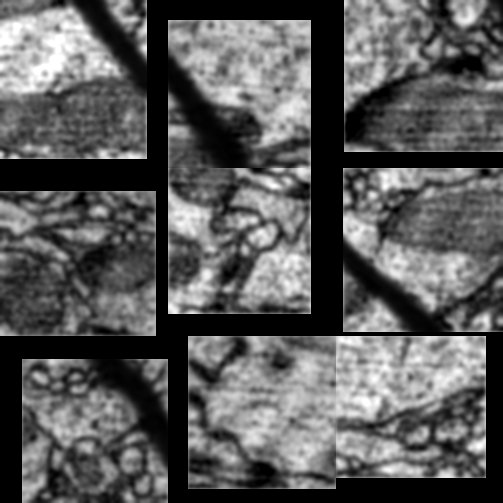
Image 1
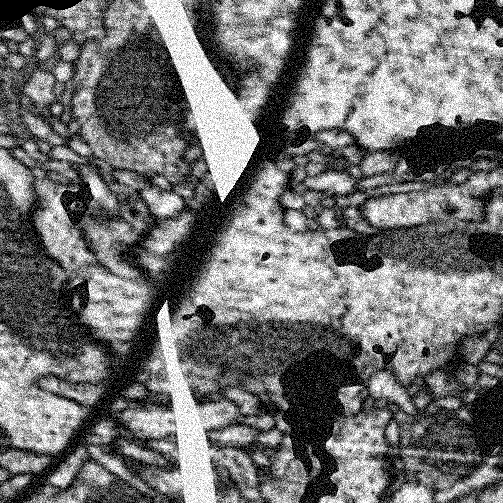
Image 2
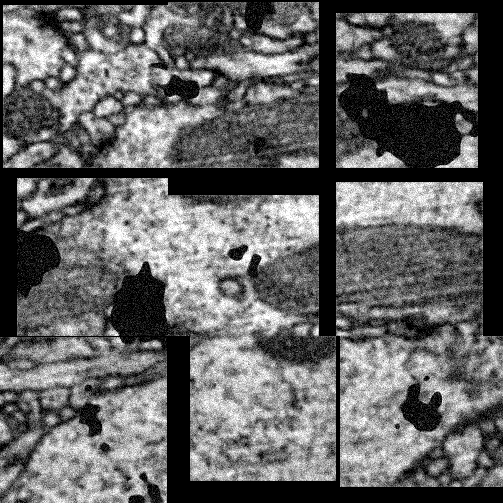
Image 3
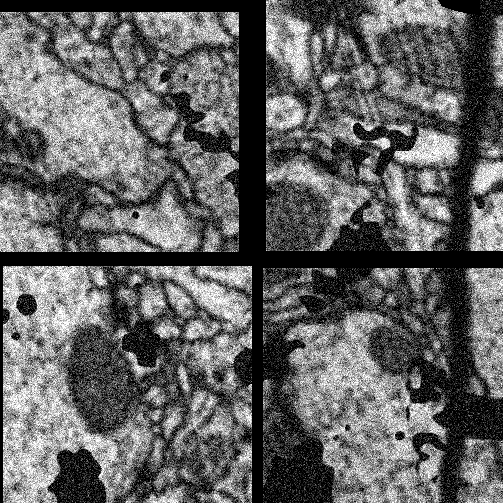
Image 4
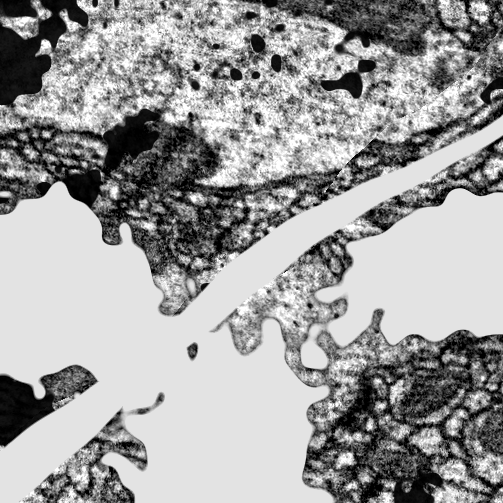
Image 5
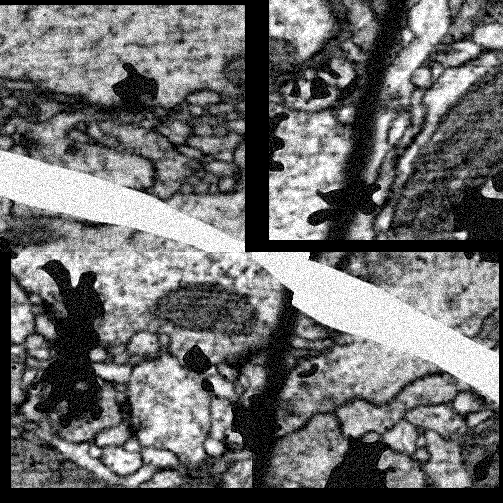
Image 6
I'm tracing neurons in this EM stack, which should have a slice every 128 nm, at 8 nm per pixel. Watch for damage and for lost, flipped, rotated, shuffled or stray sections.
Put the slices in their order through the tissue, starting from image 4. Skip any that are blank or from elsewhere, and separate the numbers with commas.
4, 6, 2, 1, 3, 5

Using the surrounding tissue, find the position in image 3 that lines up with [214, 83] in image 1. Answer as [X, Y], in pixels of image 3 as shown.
[304, 382]

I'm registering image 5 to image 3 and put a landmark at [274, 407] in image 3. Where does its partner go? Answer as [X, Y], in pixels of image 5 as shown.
[223, 90]

